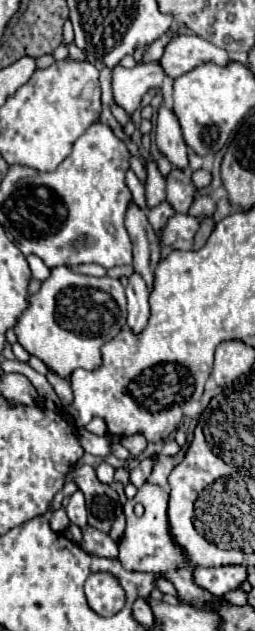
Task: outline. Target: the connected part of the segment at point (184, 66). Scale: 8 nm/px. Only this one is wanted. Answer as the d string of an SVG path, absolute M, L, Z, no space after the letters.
M179 34L169 40L159 64L167 76L177 78L205 62L225 66L229 60L231 58L223 48L217 48L195 34Z

